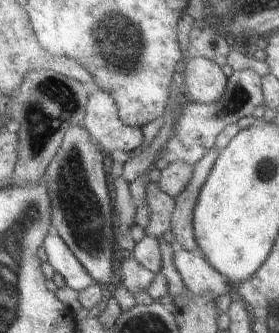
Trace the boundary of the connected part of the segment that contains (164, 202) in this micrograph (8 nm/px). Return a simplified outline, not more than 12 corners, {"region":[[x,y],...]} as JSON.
{"region":[[160,175],[147,185],[147,235],[173,231],[177,199],[162,190]]}

